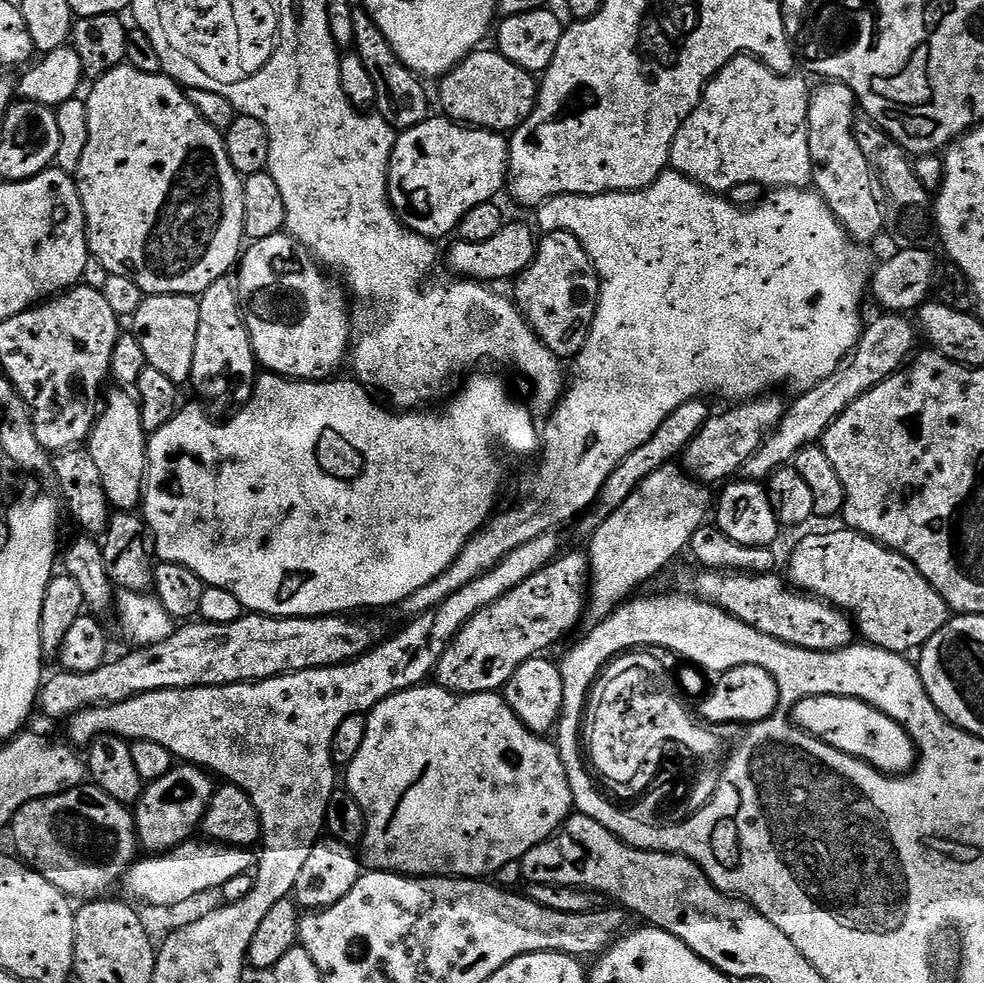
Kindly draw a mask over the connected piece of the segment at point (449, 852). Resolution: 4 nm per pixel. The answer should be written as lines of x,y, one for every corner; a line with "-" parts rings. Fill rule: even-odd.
417,686
396,692
377,704
367,713
366,739
358,754
346,766
348,783
346,789
358,802
364,812
365,830
362,841
362,860
373,872
398,872
401,876
450,876
453,878
488,878
506,862
523,861
524,855
534,846
550,839
560,830
561,824
573,815
574,805
570,782
566,778
566,766
560,757
560,750
551,739
536,735
514,714
499,691
469,692
461,694
448,692
442,687

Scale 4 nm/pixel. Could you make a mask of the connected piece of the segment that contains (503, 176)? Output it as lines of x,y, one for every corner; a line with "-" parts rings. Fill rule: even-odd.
429,118
423,120
418,126
413,128
405,128
397,135
396,145
392,151
392,157
388,163
388,200
392,203
392,209
396,215
400,217
400,221
404,227
409,228
412,232
417,232
420,236
426,236
429,240
436,242
439,241
439,236
448,236
457,231
460,226
460,219
465,216
470,210
474,210
474,206
482,206
489,203
501,191
502,193
506,188
506,181
508,178
508,145
509,141
505,139
499,132
494,132
486,128
474,128
465,126
463,124
455,123
447,118

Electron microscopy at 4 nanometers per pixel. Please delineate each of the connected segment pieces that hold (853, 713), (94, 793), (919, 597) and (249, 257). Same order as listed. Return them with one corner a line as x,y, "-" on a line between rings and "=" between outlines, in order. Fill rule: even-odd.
814,695
794,704
790,712
795,727
803,729
817,740
823,740
827,745
834,746
839,752
850,754
853,759
864,761
880,772
895,776
905,775
915,767
918,753
908,732
864,700
849,696
=
95,786
71,788
69,792
52,796
49,800
35,800
22,806
19,814
12,819
11,832
12,840
20,851
19,859
42,874
42,878
46,878
46,882
53,884
59,892
80,902
107,897
111,893
108,891
123,881
125,872
138,856
133,813
=
843,531
820,532
817,536
808,536
793,550
788,560
787,576
791,587
839,608
850,617
855,631
859,635
861,632
864,635
861,637
875,648
901,654
912,654
912,651
915,653
923,649
924,643
934,638
934,634
938,634
938,630
942,630
942,626
948,623
948,603
938,594
938,590
934,590
923,572
900,552
890,550
885,544
879,544
861,532
=
284,232
243,249
234,292
252,339
252,351
269,373
290,380
328,378
340,356
349,355
348,308
332,293
323,271
312,253

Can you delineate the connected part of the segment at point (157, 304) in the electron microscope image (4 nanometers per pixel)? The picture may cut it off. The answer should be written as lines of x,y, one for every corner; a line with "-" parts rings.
145,295
142,306
138,306
136,315
131,317
130,332
135,336
142,354
147,360
147,367
158,370
177,386
184,386
191,381
194,366
194,350
198,342
200,325
200,301
195,296

